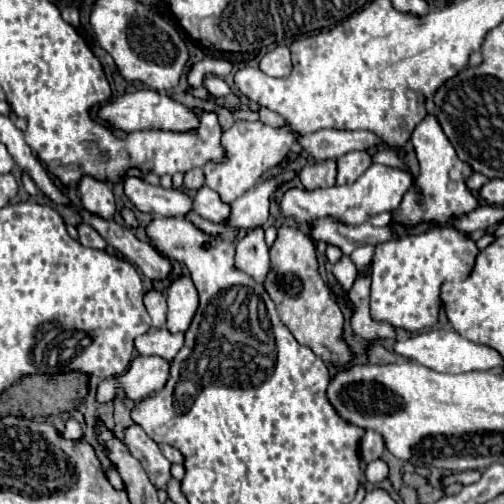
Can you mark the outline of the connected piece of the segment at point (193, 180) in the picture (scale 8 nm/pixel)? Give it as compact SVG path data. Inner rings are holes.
M192 168L186 176L184 176L184 186L188 190L198 190L204 186L204 174L202 174L202 168Z

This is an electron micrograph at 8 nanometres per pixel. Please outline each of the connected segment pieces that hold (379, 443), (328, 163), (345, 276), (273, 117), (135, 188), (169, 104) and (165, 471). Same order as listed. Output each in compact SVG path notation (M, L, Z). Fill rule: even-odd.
M366 430L362 442L360 442L360 454L362 454L362 460L366 462L372 462L376 458L380 458L384 452L384 440L378 432L374 430Z
M324 160L300 172L300 182L306 190L328 188L336 182L336 160Z
M344 254L344 256L334 264L332 274L334 274L336 280L342 284L344 290L350 290L352 284L354 284L354 280L356 280L356 276L358 276L358 270L356 270L356 266L352 264L350 256Z
M258 108L258 116L260 116L260 120L262 120L264 124L274 126L274 128L278 128L278 126L284 124L282 116L276 114L276 112L272 112L272 110L268 110L268 108Z
M124 178L124 192L132 204L146 214L156 216L186 216L192 208L192 198L182 190L166 190L162 186L152 186L140 178Z
M138 90L134 94L124 94L114 98L114 102L108 102L106 106L100 108L100 118L106 120L112 128L120 128L124 132L134 132L134 130L146 130L146 128L156 128L156 130L170 130L170 132L190 132L200 126L200 116L196 110L180 104L168 94L160 94L156 90Z
M132 424L126 430L126 446L132 452L132 456L142 464L144 472L148 474L150 482L156 488L166 488L170 476L170 462L162 456L162 452L158 450L158 444L146 436L146 432Z

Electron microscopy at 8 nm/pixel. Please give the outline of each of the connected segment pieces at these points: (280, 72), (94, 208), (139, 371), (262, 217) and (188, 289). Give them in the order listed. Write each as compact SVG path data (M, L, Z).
M278 46L272 52L268 52L260 60L260 70L272 78L286 78L292 72L290 64L290 50L286 46Z
M84 176L84 180L78 184L78 194L80 194L84 210L88 210L94 216L106 218L106 220L114 218L116 200L106 182L94 180L92 176Z
M138 356L122 378L106 378L98 386L98 402L110 402L124 392L134 402L158 392L168 380L170 362L162 356Z
M284 170L278 178L270 178L270 180L264 180L260 184L252 186L248 192L244 192L238 200L232 202L232 216L230 216L228 224L240 228L242 232L266 224L266 220L270 216L272 194L282 184L290 182L294 176L296 176L296 172Z
M176 276L168 286L168 322L170 332L184 332L198 308L198 290L190 276Z

